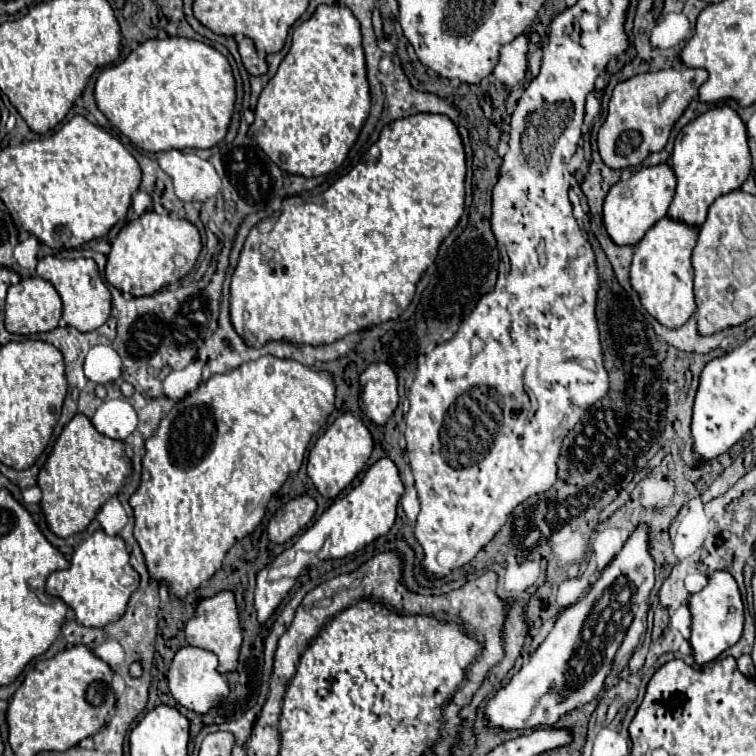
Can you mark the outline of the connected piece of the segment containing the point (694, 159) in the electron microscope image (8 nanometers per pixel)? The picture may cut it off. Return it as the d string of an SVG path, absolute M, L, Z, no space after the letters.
M717 105L679 131L671 157L677 175L677 191L667 215L699 227L707 217L709 205L719 195L739 189L751 173L747 127L735 109L729 105Z

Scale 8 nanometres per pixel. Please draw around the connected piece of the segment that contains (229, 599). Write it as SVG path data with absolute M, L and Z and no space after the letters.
M223 591L223 593L217 593L215 597L203 599L197 605L195 615L185 625L185 639L191 647L199 647L215 653L219 659L217 671L221 675L235 671L237 659L239 659L239 647L241 647L241 627L239 627L239 613L237 613L233 593Z

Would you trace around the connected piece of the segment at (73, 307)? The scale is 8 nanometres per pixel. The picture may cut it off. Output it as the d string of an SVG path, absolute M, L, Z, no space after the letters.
M43 257L37 265L37 275L49 281L63 299L63 321L77 331L93 331L101 327L111 313L111 293L101 281L97 263L93 259L59 259Z

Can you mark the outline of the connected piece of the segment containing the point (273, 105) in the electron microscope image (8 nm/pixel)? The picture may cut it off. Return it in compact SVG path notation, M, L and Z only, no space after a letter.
M319 5L311 19L303 21L293 31L293 45L281 61L277 73L265 85L255 109L255 121L249 127L249 137L267 153L267 157L287 173L303 177L319 177L337 169L353 143L359 137L363 123L371 109L371 95L367 83L365 55L363 55L361 25L349 7Z

